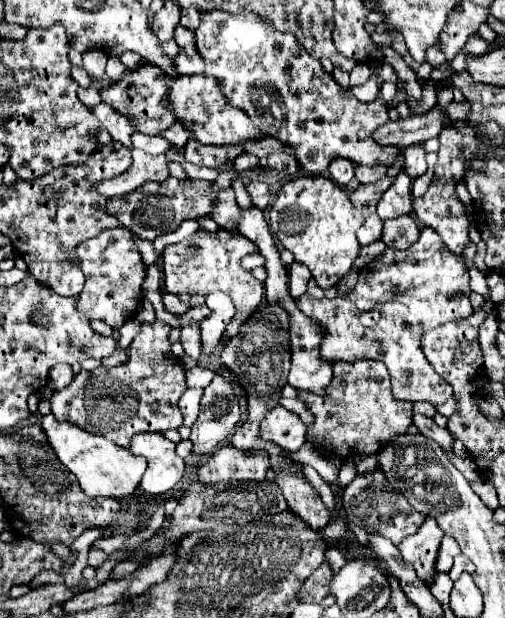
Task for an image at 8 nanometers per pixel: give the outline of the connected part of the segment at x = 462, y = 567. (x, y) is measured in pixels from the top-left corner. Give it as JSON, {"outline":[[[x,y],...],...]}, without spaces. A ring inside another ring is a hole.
{"outline":[[[458,555],[458,557],[454,559],[452,569],[450,569],[450,577],[452,577],[452,581],[456,581],[462,573],[474,573],[474,565],[472,565],[472,561],[468,561],[468,557]]]}

